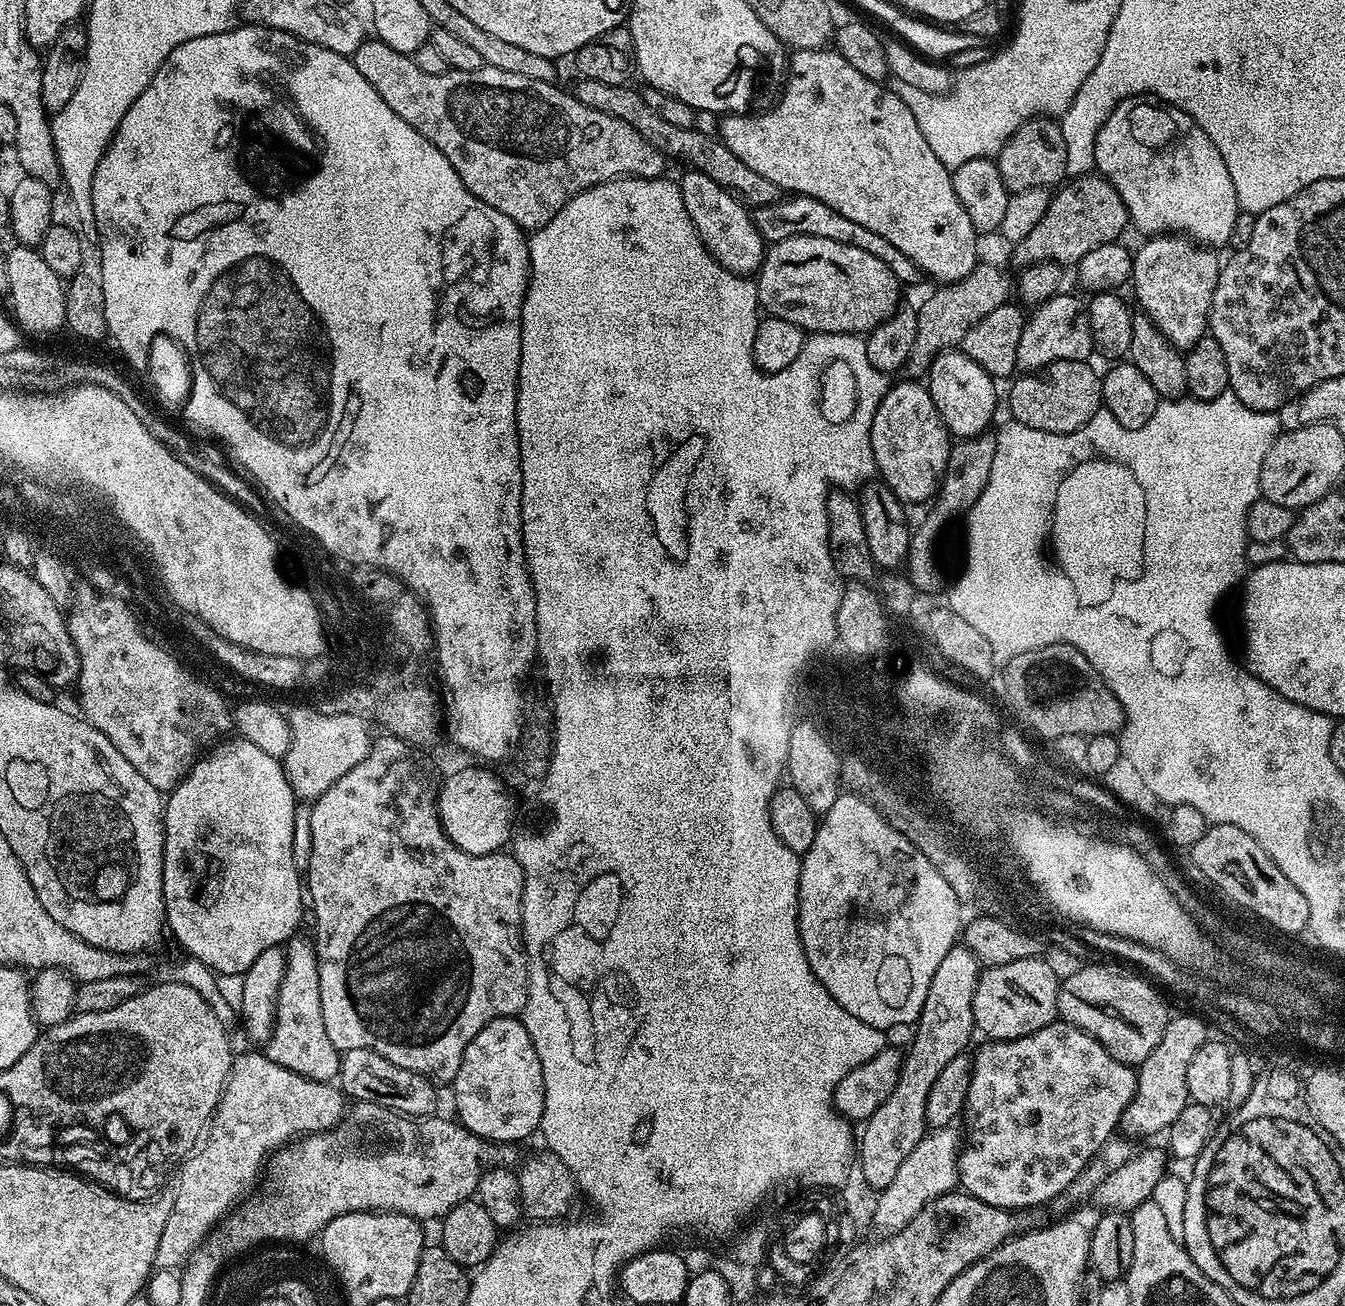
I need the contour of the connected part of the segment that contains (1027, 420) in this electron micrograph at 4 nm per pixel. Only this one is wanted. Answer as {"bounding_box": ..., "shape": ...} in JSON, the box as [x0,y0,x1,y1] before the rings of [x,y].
{"bounding_box":[1008,360,1102,434],"shape":[[[1055,360],[1044,368],[1036,369],[1035,372],[1017,375],[1011,381],[1013,382],[1012,389],[1008,392],[1008,408],[1012,411],[1011,419],[1022,426],[1030,426],[1034,430],[1054,434],[1066,434],[1086,426],[1086,422],[1090,422],[1090,418],[1094,418],[1094,414],[1102,406],[1100,398],[1102,376],[1099,371],[1096,373],[1090,365],[1091,363],[1082,360]]]}

